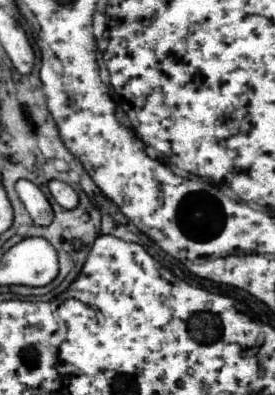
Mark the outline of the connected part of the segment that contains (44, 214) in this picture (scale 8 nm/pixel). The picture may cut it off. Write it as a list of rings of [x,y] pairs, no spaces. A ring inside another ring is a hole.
[[[18,180],[16,192],[18,192],[20,200],[24,202],[28,214],[32,216],[32,220],[38,226],[48,226],[52,222],[52,218],[54,218],[52,206],[50,206],[48,198],[44,196],[44,192],[36,184],[32,184],[30,180]]]

